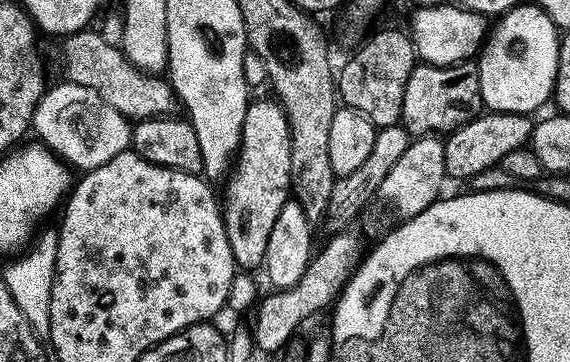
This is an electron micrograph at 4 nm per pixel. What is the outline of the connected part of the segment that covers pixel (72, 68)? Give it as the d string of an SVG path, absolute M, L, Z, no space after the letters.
M90 31L73 32L61 41L62 64L66 67L64 76L67 81L94 90L131 122L153 116L169 116L179 111L180 101L174 95L169 79L135 67L117 43L109 44L100 33Z

